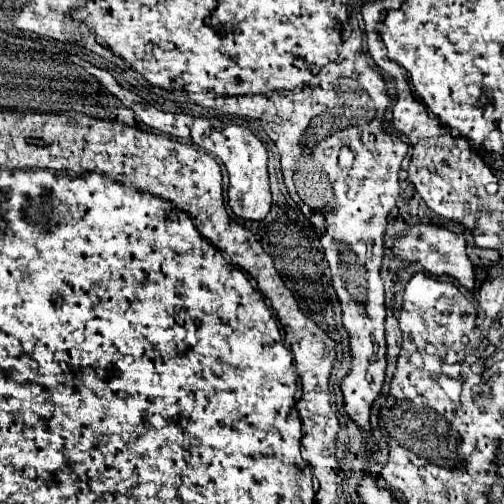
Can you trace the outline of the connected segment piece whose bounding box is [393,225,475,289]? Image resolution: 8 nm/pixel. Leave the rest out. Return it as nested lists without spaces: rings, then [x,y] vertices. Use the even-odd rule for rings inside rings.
[[[413,225],[407,231],[403,231],[399,235],[399,239],[395,239],[393,251],[405,261],[421,263],[421,267],[431,275],[451,275],[463,287],[473,289],[475,275],[471,271],[471,261],[465,251],[465,237],[463,235],[455,235],[455,233],[435,227],[435,225]]]

